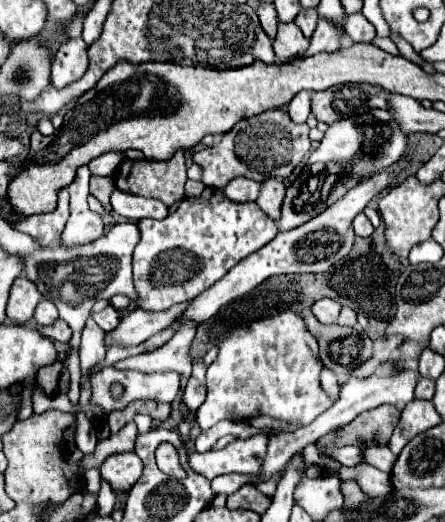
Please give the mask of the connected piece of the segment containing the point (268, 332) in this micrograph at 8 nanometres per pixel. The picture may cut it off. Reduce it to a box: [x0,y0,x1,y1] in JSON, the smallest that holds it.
[197,311,335,429]

